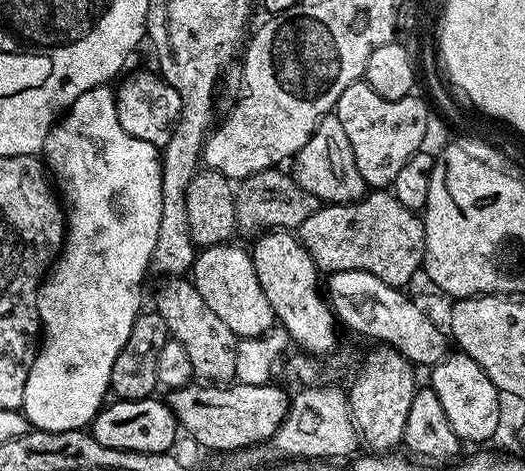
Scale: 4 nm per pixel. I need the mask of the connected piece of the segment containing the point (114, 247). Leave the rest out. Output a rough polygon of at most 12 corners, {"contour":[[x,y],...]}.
{"contour":[[109,85],[55,122],[64,241],[21,411],[89,427],[143,309],[159,147]]}

